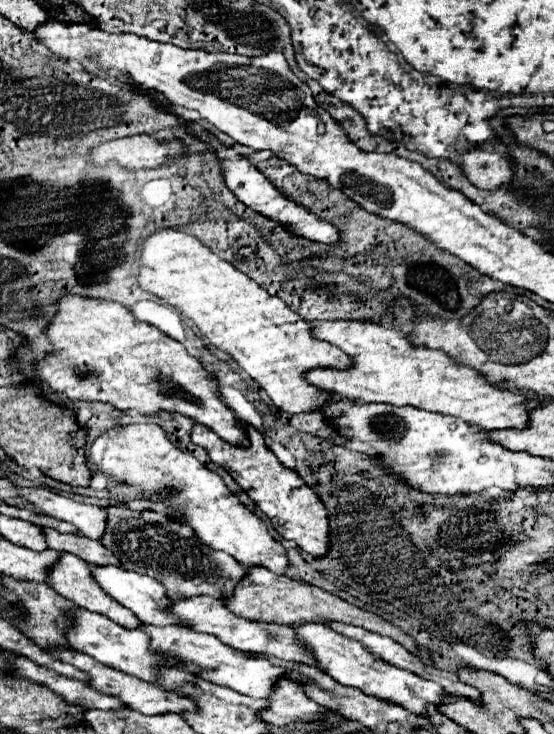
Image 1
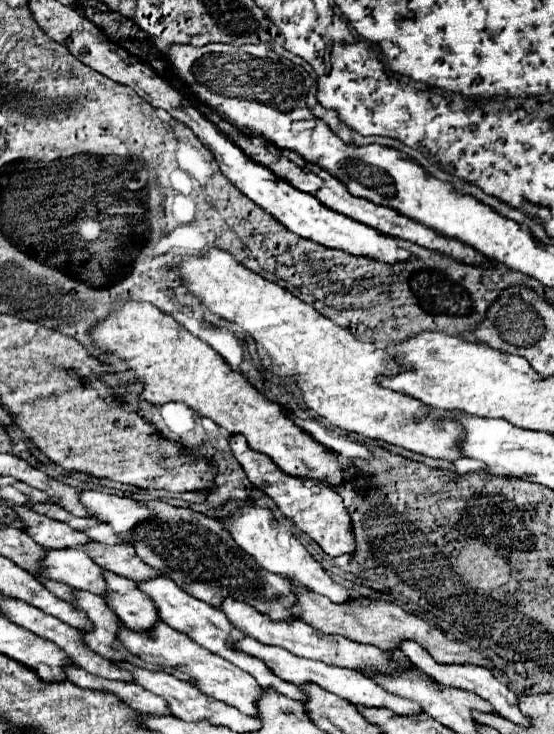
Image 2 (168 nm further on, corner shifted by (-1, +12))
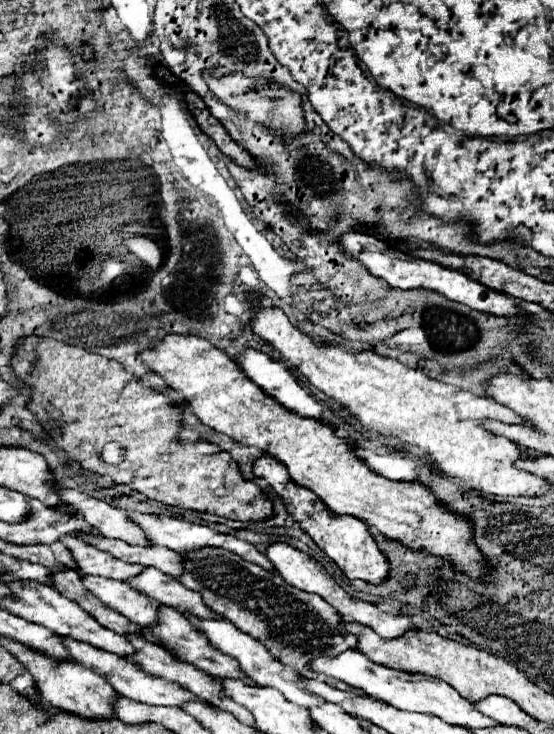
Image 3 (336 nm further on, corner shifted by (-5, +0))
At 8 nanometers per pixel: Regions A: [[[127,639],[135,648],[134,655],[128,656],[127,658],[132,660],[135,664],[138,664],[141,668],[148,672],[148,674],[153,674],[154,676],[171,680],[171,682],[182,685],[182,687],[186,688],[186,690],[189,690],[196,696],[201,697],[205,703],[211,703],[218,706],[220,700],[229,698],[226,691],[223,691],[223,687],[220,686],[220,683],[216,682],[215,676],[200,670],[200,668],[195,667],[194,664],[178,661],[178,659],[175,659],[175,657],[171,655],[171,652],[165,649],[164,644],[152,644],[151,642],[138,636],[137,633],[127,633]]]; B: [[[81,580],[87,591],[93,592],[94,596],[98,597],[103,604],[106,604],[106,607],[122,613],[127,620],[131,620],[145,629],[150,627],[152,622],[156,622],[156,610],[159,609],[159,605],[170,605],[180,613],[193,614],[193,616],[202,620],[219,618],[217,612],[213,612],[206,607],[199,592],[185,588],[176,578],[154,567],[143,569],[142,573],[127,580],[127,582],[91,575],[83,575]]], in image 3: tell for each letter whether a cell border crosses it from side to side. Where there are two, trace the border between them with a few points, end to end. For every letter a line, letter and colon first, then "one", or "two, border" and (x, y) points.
A: one
B: two, border (126, 583), (155, 599), (159, 604)

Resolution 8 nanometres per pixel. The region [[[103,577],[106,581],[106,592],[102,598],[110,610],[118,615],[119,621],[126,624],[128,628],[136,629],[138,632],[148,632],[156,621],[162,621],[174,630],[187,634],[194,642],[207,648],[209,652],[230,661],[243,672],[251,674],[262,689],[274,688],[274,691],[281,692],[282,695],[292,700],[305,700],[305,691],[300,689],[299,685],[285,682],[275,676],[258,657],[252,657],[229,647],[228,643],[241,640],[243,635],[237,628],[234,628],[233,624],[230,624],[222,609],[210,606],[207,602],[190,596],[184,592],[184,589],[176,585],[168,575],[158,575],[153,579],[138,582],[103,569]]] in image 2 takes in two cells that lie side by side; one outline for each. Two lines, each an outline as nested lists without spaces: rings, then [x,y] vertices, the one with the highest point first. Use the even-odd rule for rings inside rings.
[[[103,569],[103,577],[106,581],[106,592],[102,598],[110,610],[118,615],[119,621],[138,632],[148,632],[159,621],[150,596],[138,590],[135,581],[106,569]]]
[[[158,575],[153,579],[143,580],[141,582],[135,581],[135,583],[138,590],[150,596],[150,600],[154,603],[154,607],[157,611],[159,621],[170,625],[170,627],[174,628],[174,630],[178,630],[178,632],[187,634],[194,642],[207,648],[209,652],[213,652],[217,656],[230,661],[230,663],[236,665],[236,667],[243,670],[243,672],[251,674],[262,689],[274,688],[274,691],[281,692],[282,695],[292,700],[305,700],[305,691],[300,689],[299,685],[285,682],[281,678],[278,678],[278,676],[275,676],[258,657],[252,657],[249,654],[229,647],[228,643],[241,640],[243,635],[237,628],[234,628],[233,624],[230,624],[230,621],[226,619],[226,615],[222,612],[222,609],[210,606],[207,602],[190,596],[190,594],[184,592],[184,589],[176,585],[174,580],[171,580],[168,575]]]

